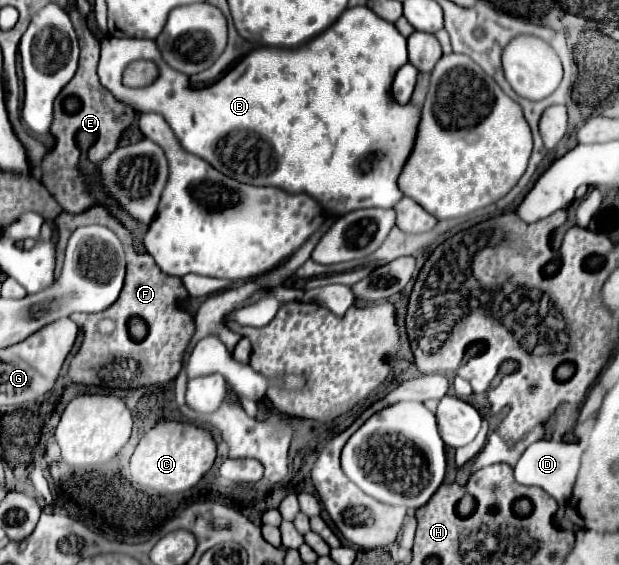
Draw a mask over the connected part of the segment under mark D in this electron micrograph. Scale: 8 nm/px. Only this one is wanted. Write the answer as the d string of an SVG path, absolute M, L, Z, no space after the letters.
M542 439L542 441L528 445L528 449L522 453L522 457L518 459L518 463L514 467L514 477L522 485L536 485L536 487L544 489L548 495L552 495L554 499L564 499L564 495L556 495L556 491L572 491L572 485L574 485L578 469L580 469L580 457L582 457L580 445L578 447L574 445L572 453L568 453L568 443Z

